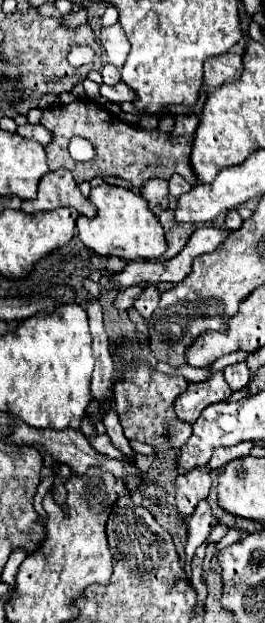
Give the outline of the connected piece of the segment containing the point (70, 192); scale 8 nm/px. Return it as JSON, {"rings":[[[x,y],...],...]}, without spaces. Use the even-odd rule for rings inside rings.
{"rings":[[[67,168],[47,172],[39,180],[39,194],[33,200],[23,200],[23,212],[41,212],[55,210],[61,206],[71,206],[83,216],[95,216],[95,206],[79,192],[77,182],[73,180]]]}

